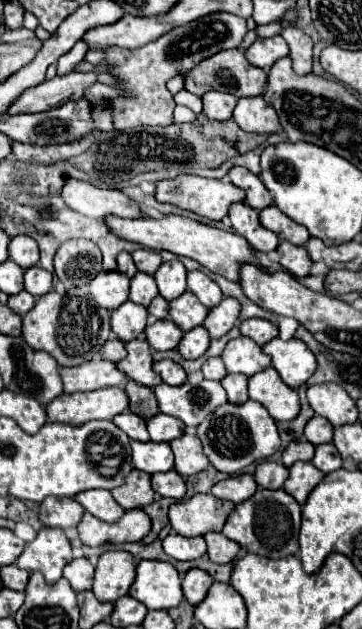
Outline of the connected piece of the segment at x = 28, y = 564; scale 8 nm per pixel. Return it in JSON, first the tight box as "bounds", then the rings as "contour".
{"bounds":[16,527,72,583],"contour":[[[42,527],[34,541],[26,545],[16,565],[26,571],[40,571],[46,583],[56,583],[62,577],[62,569],[72,561],[70,541],[62,529]]]}

